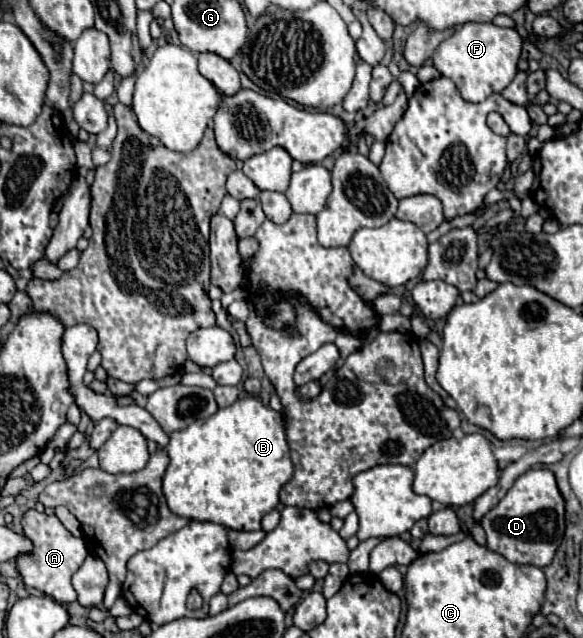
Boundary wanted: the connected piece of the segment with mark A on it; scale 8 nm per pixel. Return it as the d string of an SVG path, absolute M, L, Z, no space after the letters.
M26 510L22 518L22 528L24 536L30 538L34 544L32 554L20 554L16 558L16 570L20 572L24 586L40 590L48 596L52 596L60 604L68 604L76 600L76 590L72 588L72 574L82 566L84 558L88 556L88 548L82 538L72 536L64 524L52 514L36 512L36 510Z

